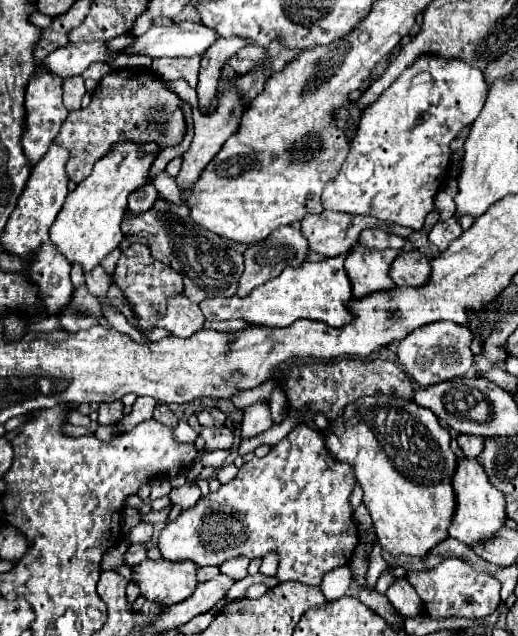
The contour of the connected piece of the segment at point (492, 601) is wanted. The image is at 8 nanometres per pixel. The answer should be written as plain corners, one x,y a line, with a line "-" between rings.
446,558
436,568
420,570
420,572
408,572
406,576
418,596
422,598
424,610
432,618
486,618
490,616
498,606
498,582
482,572
476,572
470,564
466,564
460,558

